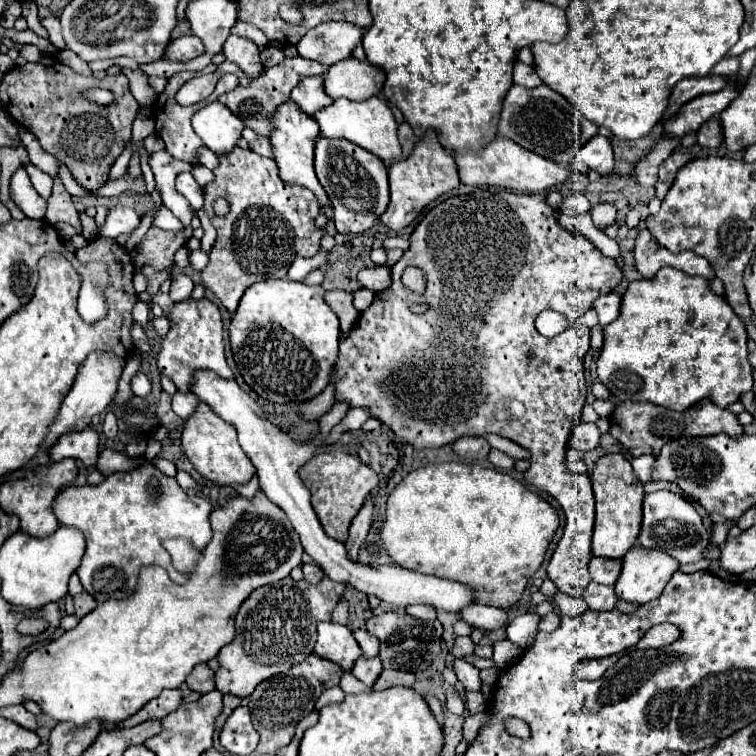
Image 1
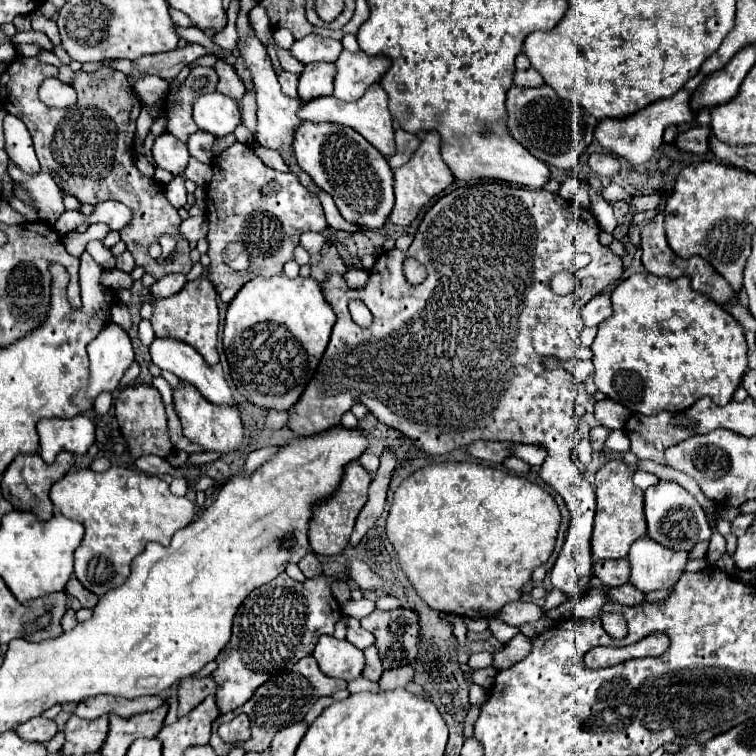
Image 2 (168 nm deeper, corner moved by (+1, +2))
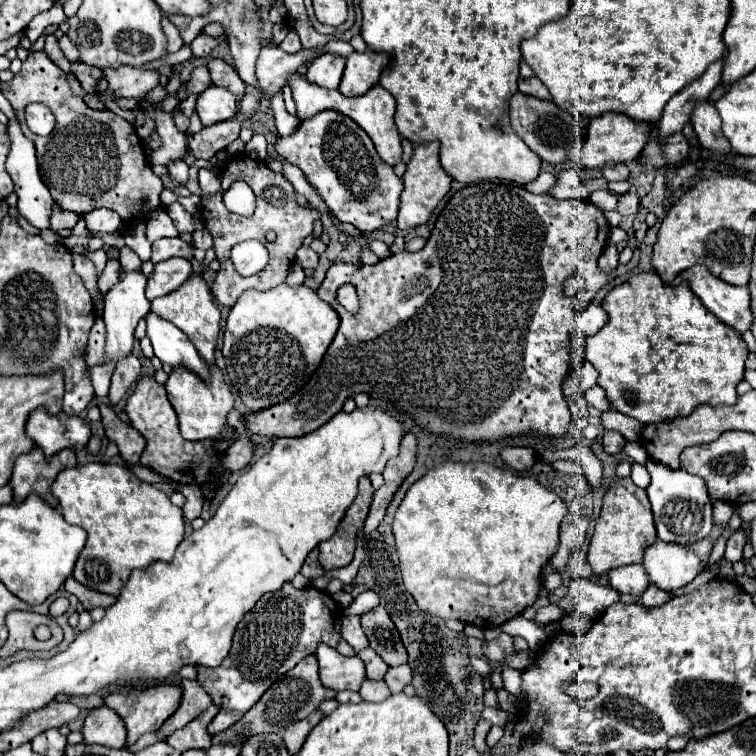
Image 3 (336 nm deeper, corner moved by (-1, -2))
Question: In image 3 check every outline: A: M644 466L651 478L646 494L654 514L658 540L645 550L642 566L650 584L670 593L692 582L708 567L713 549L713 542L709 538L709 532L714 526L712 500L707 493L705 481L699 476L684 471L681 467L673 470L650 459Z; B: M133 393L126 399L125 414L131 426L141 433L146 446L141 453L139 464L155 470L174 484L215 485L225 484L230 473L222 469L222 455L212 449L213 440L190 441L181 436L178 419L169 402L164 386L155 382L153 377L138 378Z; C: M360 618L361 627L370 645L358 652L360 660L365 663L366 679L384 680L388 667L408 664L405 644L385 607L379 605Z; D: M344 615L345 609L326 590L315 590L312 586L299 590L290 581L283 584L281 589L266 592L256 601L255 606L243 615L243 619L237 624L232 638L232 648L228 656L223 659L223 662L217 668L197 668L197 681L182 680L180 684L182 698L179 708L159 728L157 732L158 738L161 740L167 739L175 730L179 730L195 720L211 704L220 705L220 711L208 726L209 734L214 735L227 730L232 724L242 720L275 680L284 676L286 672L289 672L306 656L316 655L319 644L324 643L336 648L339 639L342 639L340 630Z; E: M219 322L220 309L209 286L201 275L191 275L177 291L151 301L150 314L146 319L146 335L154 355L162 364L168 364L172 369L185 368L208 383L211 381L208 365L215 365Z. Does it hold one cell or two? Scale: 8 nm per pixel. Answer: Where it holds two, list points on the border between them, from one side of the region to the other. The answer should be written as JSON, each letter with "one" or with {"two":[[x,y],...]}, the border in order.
{"A":{"two":[[708,537],[686,545],[658,540]]},"B":"one","C":{"two":[[369,647],[379,656],[388,666]]},"D":{"two":[[197,681],[212,699],[213,703]]},"E":{"two":[[150,312],[153,311],[160,318],[174,323],[188,337],[198,355],[207,365]]}}

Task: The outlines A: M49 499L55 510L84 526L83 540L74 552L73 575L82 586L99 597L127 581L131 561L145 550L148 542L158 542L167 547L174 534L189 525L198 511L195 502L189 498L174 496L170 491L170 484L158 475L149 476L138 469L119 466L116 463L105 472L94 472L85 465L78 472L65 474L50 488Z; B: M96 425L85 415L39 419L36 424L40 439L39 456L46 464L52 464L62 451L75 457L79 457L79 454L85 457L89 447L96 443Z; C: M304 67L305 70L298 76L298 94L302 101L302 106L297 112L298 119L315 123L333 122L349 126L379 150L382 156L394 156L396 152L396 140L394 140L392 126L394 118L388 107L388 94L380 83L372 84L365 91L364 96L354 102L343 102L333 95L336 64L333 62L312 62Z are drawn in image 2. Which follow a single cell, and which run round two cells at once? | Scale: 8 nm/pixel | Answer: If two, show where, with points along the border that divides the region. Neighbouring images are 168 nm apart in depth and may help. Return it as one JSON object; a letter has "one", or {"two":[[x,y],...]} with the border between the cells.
{"A":"one","B":"one","C":{"two":[[332,95],[318,95],[302,101]]}}

